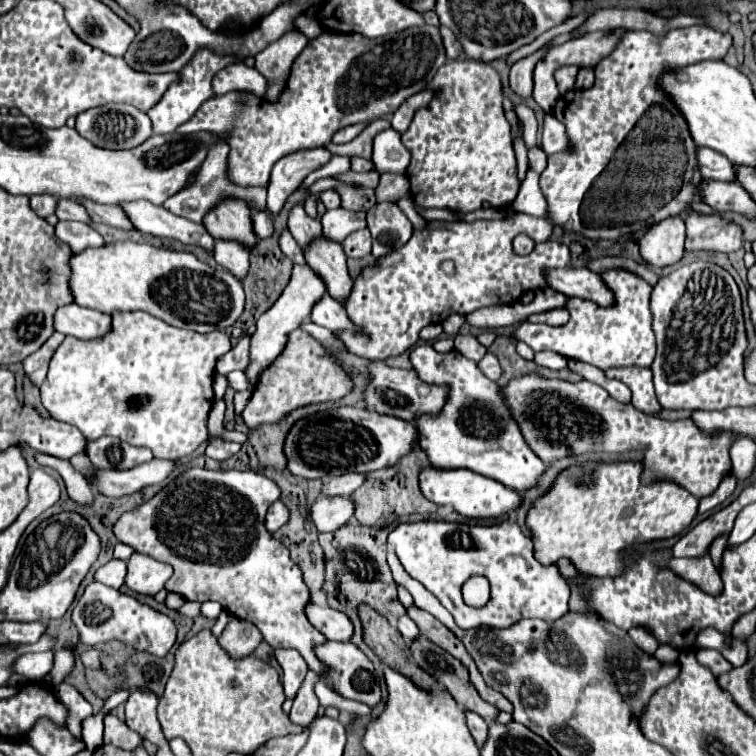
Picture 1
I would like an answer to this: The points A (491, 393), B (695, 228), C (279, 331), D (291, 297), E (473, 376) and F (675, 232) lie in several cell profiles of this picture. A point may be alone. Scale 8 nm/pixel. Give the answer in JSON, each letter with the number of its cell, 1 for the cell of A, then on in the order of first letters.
{"A":1,"B":2,"C":3,"D":3,"E":1,"F":4}

